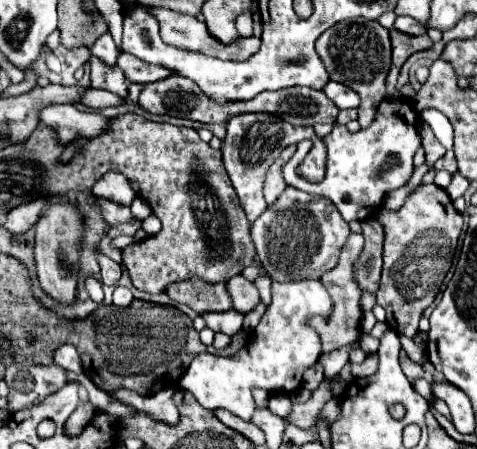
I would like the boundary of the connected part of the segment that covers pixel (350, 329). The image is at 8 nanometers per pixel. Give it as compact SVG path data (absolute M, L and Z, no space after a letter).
M352 232L348 236L348 242L344 244L344 250L340 252L340 262L336 264L336 268L328 270L322 274L322 284L324 288L328 290L328 294L332 296L332 302L334 302L334 308L332 308L332 314L328 318L312 318L312 326L318 330L320 338L322 338L322 352L332 352L344 344L350 344L352 340L356 340L358 336L358 326L360 326L360 308L358 308L358 300L360 300L360 288L358 284L354 282L354 276L352 276L352 266L354 266L354 260L358 258L360 250L364 246L364 238L362 234L356 234Z

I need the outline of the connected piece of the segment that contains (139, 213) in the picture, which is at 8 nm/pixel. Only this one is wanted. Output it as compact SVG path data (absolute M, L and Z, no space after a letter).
M136 198L136 200L132 202L130 210L132 210L132 214L134 214L138 220L144 220L146 216L150 216L150 214L152 214L152 210L150 210L148 202L144 202L142 198Z

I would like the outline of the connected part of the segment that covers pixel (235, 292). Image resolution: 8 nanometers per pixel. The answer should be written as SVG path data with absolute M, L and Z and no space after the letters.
M242 274L230 278L226 282L226 288L232 296L232 302L234 302L234 310L246 314L250 312L258 302L260 302L260 296L258 296L258 290L252 282L248 282Z

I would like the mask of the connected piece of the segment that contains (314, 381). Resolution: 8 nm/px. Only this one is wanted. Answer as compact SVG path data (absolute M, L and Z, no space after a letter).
M320 364L308 368L306 374L304 374L304 388L306 388L306 390L314 390L314 388L320 384L322 376L324 376L324 370L322 370Z

